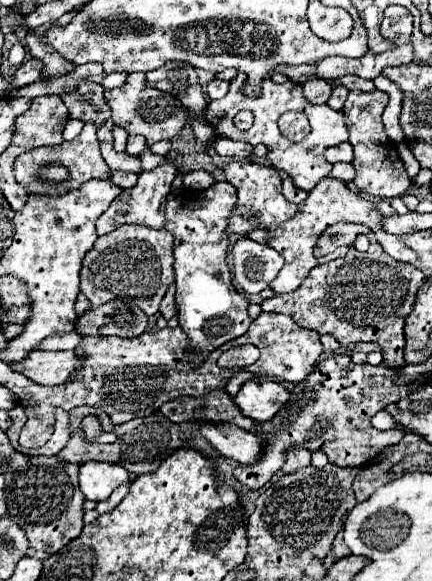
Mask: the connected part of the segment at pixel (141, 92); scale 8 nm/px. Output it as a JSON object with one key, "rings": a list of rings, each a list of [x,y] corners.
{"rings":[[[129,74],[121,88],[105,90],[105,100],[113,112],[113,122],[125,128],[129,134],[145,136],[147,144],[155,144],[159,140],[171,140],[179,134],[179,130],[187,122],[187,112],[179,100],[171,94],[157,90],[151,82],[147,82],[145,74]]]}

